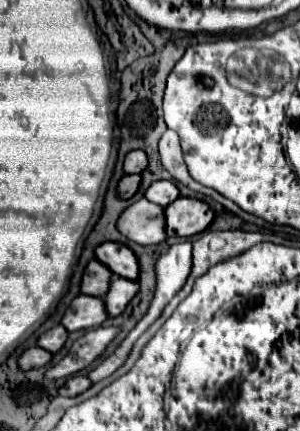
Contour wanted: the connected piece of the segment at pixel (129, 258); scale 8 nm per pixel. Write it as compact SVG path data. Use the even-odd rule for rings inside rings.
M101 243L95 249L95 259L101 261L111 273L137 281L139 277L139 263L133 251L123 243Z

